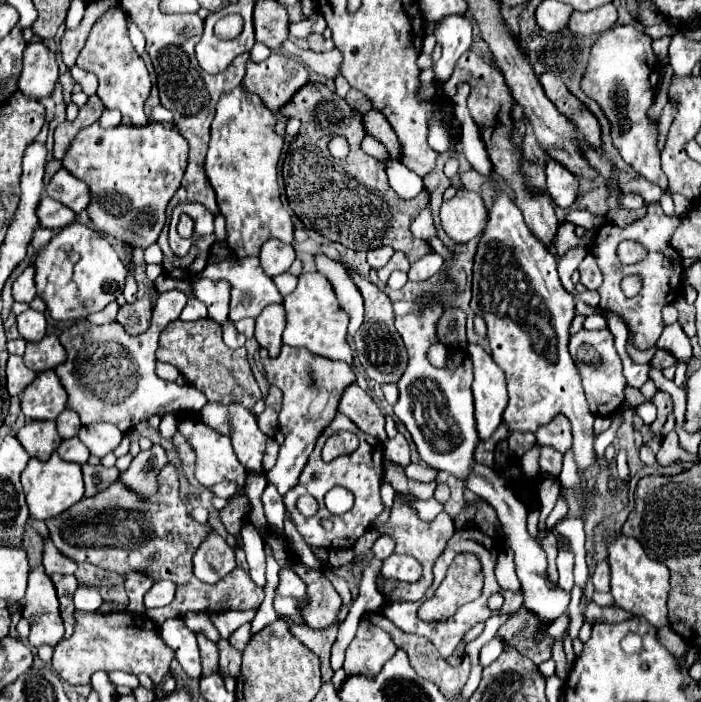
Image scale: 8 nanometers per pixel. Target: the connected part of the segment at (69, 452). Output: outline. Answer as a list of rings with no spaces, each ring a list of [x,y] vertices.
[[[77,436],[63,440],[57,448],[57,454],[67,462],[77,462],[77,464],[85,464],[89,458],[89,450]]]

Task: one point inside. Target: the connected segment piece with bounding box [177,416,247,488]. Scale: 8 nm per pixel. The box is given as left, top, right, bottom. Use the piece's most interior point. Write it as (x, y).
(216, 461)

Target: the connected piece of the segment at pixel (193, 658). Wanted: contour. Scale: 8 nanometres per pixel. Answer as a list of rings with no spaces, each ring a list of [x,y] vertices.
[[[171,618],[167,620],[167,622],[161,626],[161,636],[163,636],[165,644],[167,644],[169,648],[173,648],[173,652],[175,652],[175,656],[177,656],[183,672],[185,672],[189,678],[201,678],[201,660],[196,636],[186,627],[182,618]]]

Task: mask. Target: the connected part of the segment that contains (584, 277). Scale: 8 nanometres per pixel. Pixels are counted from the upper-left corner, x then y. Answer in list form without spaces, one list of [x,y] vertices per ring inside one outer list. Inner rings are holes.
[[[593,254],[585,256],[585,260],[579,266],[579,272],[581,272],[581,284],[587,290],[597,290],[601,286],[601,270],[597,268]]]

